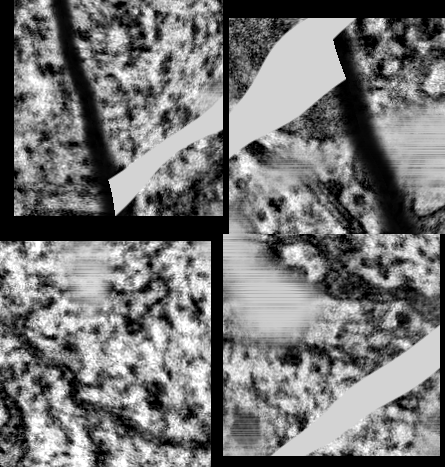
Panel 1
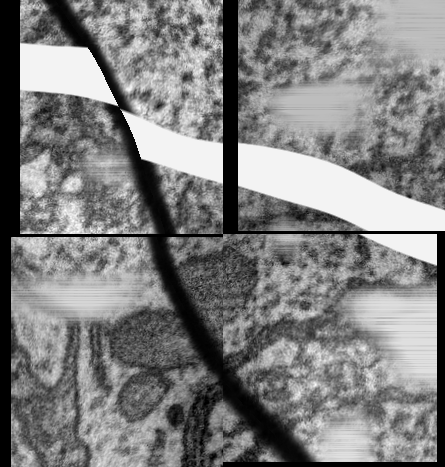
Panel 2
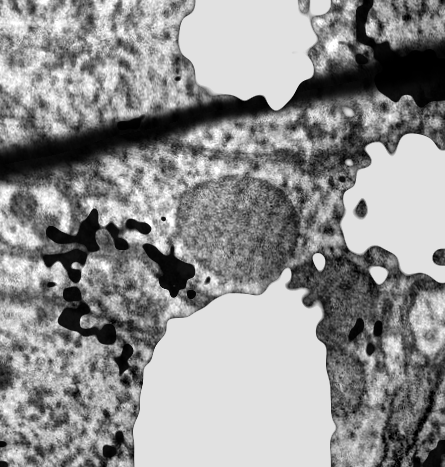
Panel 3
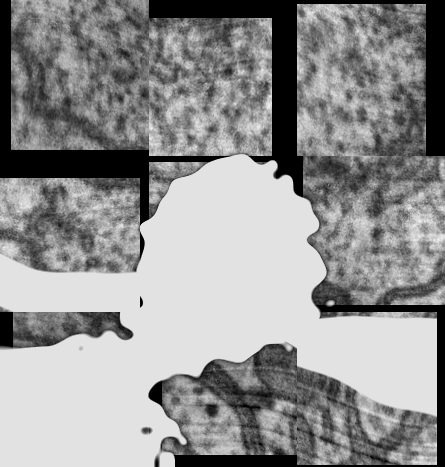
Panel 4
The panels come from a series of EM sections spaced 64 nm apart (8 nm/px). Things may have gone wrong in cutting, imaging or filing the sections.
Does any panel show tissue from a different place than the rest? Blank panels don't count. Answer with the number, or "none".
none

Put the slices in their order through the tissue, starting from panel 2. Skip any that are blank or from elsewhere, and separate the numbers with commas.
2, 1, 3, 4

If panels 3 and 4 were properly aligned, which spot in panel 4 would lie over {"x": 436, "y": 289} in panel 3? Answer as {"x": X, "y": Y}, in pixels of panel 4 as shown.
{"x": 411, "y": 295}

